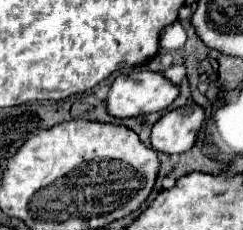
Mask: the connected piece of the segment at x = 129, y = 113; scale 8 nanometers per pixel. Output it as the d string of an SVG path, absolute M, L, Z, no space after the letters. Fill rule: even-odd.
M132 69L130 73L118 75L114 83L110 85L110 91L106 95L106 109L108 115L116 119L128 119L128 117L138 117L144 113L154 113L166 109L174 99L178 97L178 85L172 85L168 79L164 79L160 73L152 71L142 71L142 69Z

